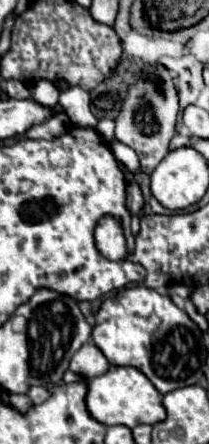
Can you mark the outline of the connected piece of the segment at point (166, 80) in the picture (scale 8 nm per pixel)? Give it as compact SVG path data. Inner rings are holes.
M164 64L146 66L136 82L128 88L128 94L116 116L116 140L136 150L142 172L152 174L158 162L168 154L168 144L174 136L178 110L178 90L174 86L170 70ZM154 80L158 80L158 84L154 84Z

